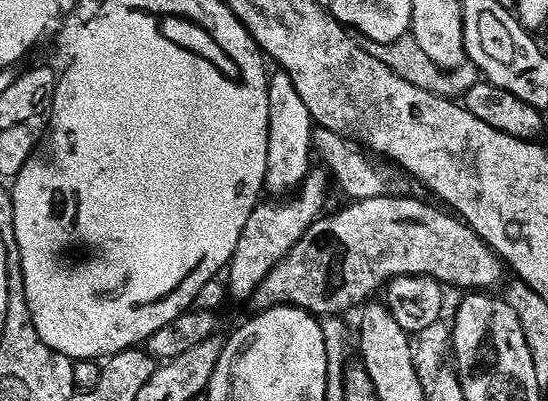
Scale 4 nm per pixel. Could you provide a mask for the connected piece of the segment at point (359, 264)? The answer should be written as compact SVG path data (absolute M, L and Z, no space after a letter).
M393 194L351 202L347 205L349 205L348 208L343 208L340 212L333 213L332 216L328 216L327 214L316 220L297 244L289 250L287 256L257 286L255 292L252 293L249 299L249 304L255 307L254 311L256 313L267 312L271 308L300 308L311 313L316 318L339 318L344 315L342 312L347 312L350 308L357 307L356 309L358 309L360 306L366 305L374 297L371 295L375 291L376 295L393 278L401 278L402 276L428 276L430 280L435 280L440 286L446 286L448 289L451 287L467 288L463 290L491 290L491 287L502 278L503 272L505 273L504 265L501 263L499 257L488 248L484 240L477 236L471 228L467 227L462 219L456 218L454 215L448 214L438 207L435 207L436 209L430 208L429 205L422 204L419 200L410 200L407 196L393 196Z

